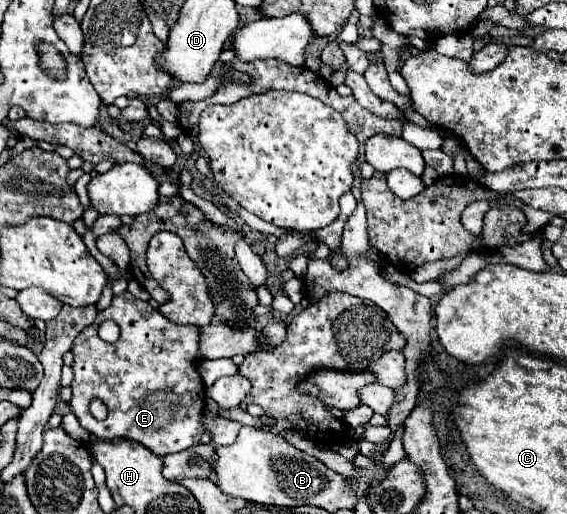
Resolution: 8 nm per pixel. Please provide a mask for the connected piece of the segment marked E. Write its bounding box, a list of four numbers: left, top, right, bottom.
[69,292,205,458]

